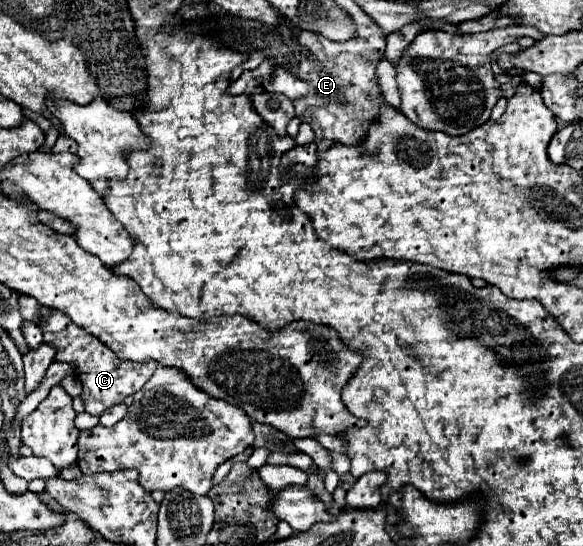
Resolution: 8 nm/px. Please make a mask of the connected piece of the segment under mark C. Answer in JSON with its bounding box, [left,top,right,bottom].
[39,307,157,415]

